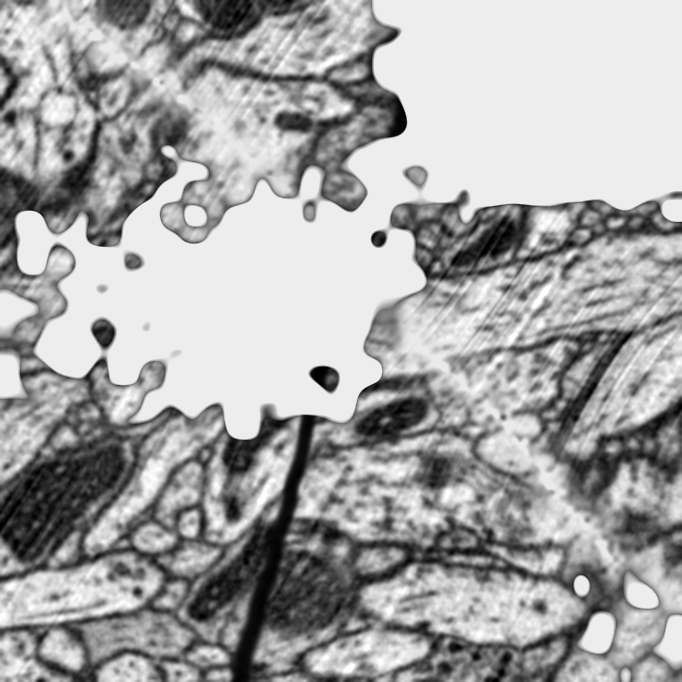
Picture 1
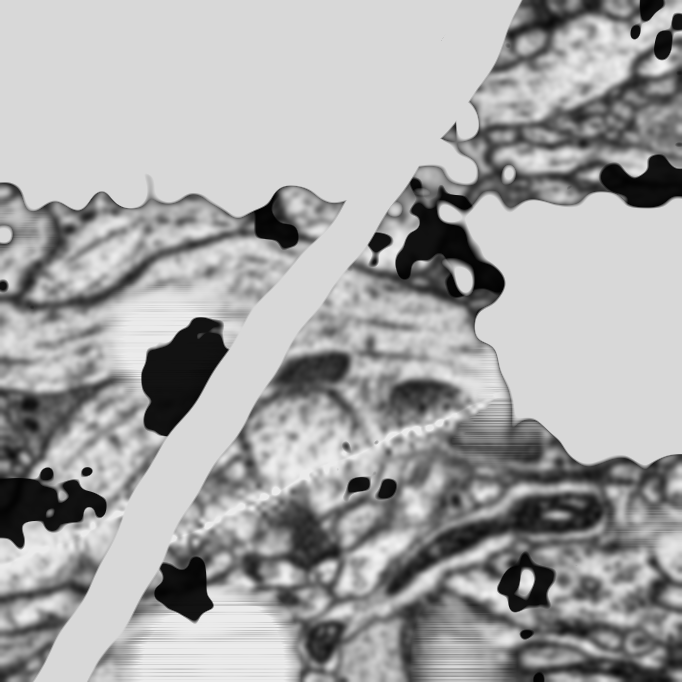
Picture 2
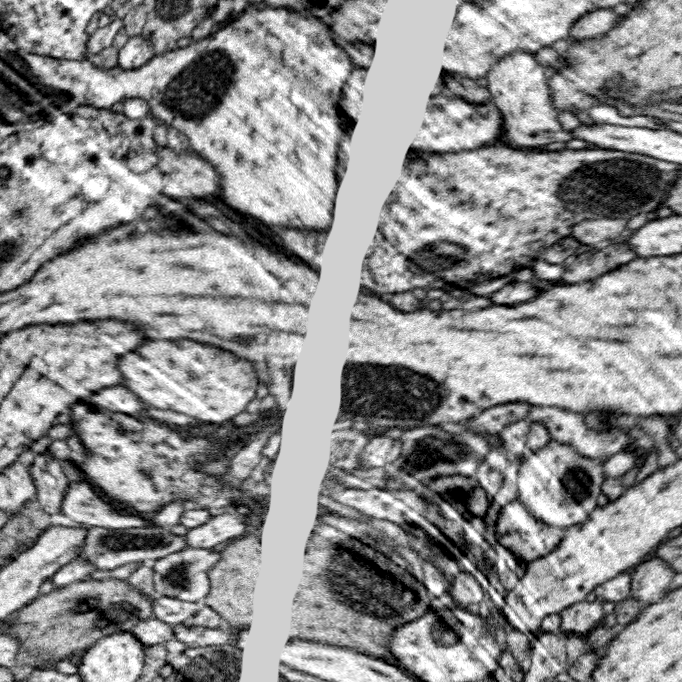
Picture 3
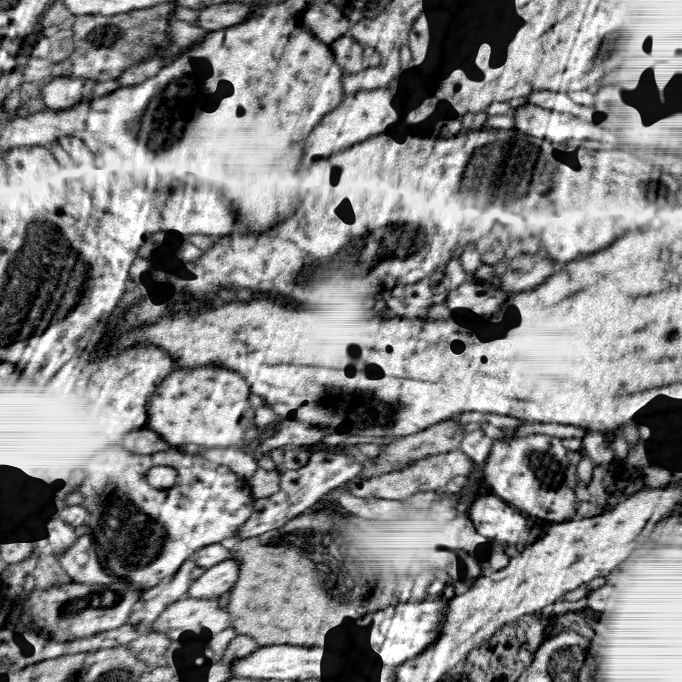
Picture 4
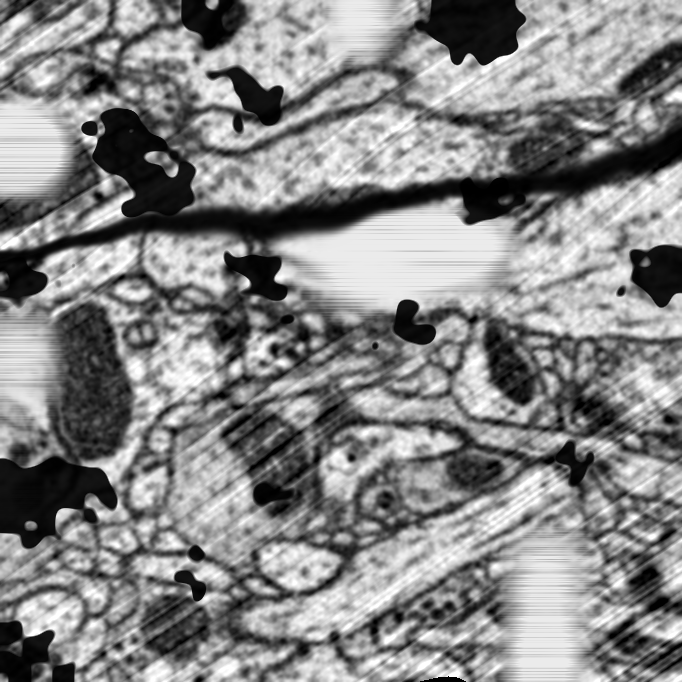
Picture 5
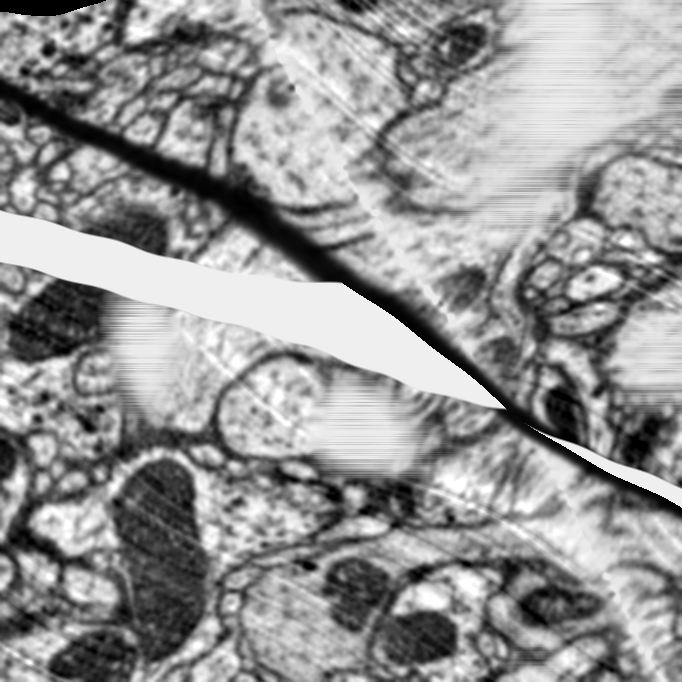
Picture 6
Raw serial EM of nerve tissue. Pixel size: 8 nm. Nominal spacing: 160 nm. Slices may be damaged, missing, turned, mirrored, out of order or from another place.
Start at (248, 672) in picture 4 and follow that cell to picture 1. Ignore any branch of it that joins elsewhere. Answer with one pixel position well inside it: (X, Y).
(376, 653)

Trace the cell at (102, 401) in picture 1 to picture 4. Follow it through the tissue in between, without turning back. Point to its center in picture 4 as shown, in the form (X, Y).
(210, 408)

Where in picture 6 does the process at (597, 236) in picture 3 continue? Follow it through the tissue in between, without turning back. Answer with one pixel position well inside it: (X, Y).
(570, 238)

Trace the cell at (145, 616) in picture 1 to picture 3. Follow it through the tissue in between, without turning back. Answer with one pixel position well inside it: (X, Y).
(75, 618)

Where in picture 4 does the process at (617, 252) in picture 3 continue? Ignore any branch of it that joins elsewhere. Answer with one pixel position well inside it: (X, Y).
(523, 274)

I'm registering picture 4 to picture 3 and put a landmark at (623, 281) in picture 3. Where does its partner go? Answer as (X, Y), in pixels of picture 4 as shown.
(564, 284)

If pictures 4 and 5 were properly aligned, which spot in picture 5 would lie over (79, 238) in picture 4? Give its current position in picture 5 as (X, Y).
(74, 133)

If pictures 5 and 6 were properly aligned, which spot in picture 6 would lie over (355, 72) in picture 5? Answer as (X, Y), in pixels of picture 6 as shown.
(392, 159)

